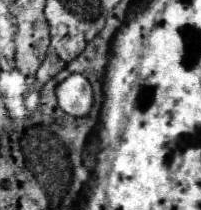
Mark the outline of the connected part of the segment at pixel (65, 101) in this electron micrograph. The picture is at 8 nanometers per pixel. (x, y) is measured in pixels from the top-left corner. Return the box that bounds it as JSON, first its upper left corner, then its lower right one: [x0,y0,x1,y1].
[57,75,93,117]

